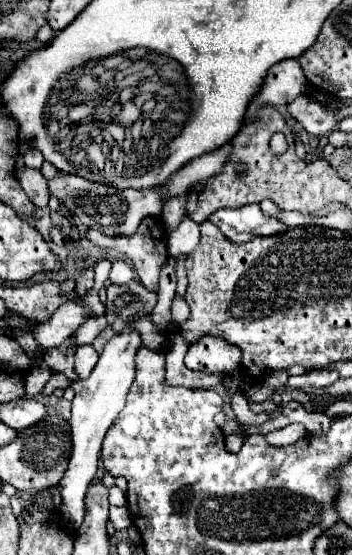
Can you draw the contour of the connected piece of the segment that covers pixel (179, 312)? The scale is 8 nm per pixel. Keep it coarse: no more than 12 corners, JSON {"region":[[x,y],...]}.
{"region":[[182,296],[172,300],[172,322],[180,324],[190,316]]}

